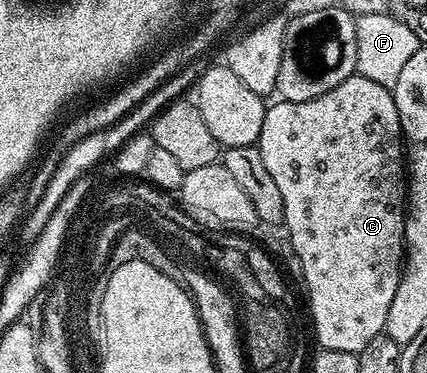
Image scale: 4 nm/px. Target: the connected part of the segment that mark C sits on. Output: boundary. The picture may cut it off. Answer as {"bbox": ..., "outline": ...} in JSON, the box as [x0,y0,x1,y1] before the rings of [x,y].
{"bbox":[258,75,406,354],"outline":[[[353,75],[338,87],[326,91],[326,95],[318,95],[318,99],[305,101],[286,101],[276,99],[264,111],[262,131],[258,148],[262,160],[266,163],[266,171],[270,171],[284,204],[283,228],[288,228],[288,241],[292,244],[292,253],[300,264],[300,273],[304,276],[304,285],[308,288],[308,305],[312,308],[312,325],[316,328],[316,345],[330,351],[350,351],[360,354],[370,343],[370,339],[384,333],[386,315],[390,315],[390,303],[394,303],[394,291],[398,291],[398,283],[402,276],[402,266],[406,256],[404,248],[404,219],[406,216],[406,149],[402,144],[398,107],[392,98],[391,88],[382,86],[372,79]]]}

